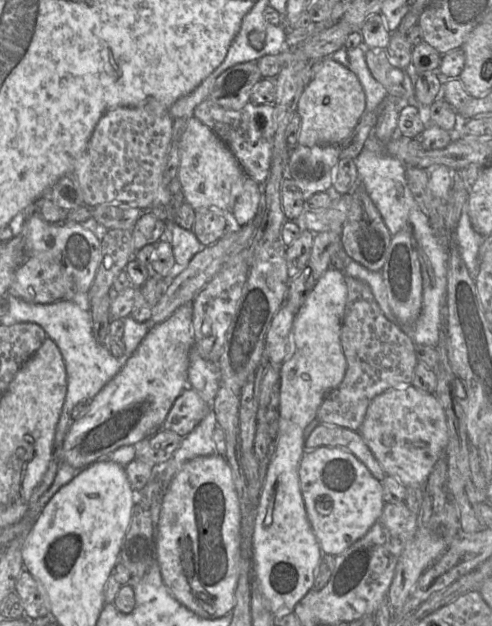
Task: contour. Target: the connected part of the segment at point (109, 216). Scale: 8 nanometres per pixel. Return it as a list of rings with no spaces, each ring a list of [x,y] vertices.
[[[119,201],[100,204],[91,209],[93,218],[106,229],[132,230],[145,210]]]

